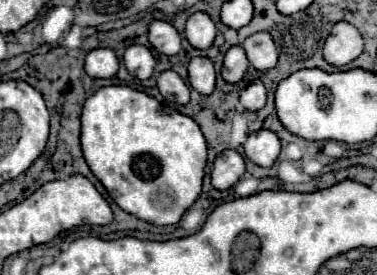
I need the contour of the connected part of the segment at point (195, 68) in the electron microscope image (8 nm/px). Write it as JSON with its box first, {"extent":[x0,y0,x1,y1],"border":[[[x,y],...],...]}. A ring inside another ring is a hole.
{"extent":[189,57,215,95],"border":[[[193,57],[189,61],[189,83],[201,95],[211,95],[215,89],[215,67],[207,57]]]}

